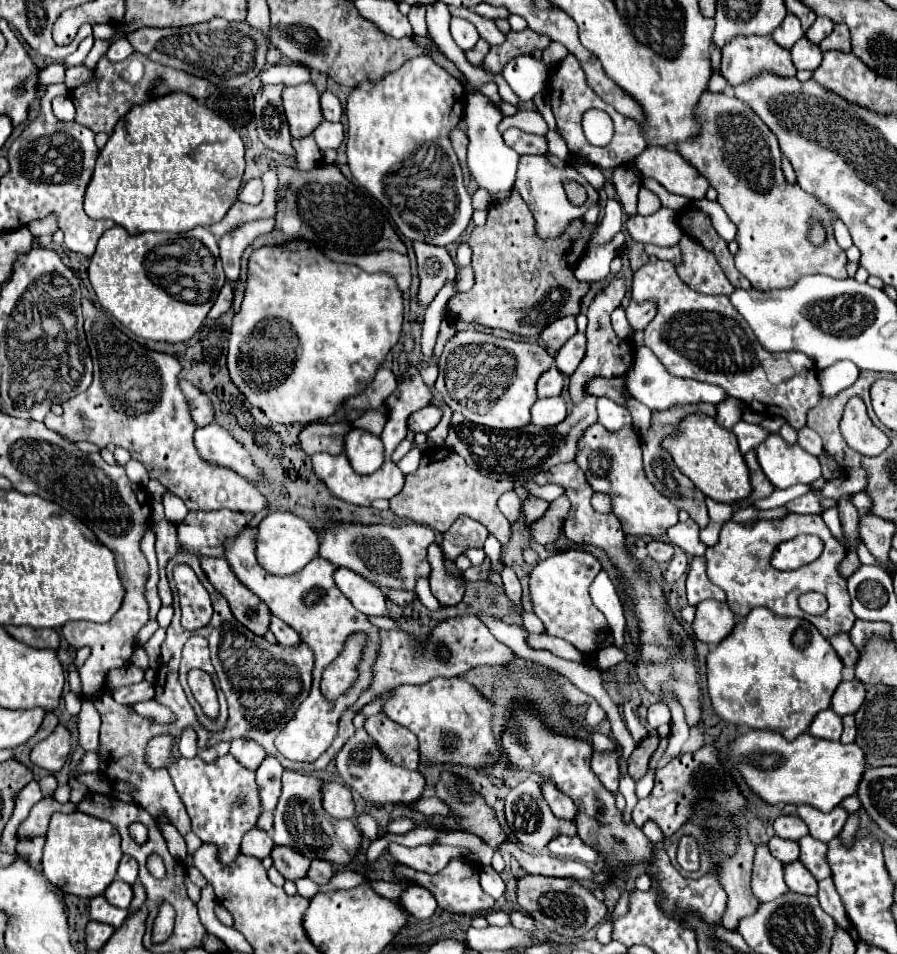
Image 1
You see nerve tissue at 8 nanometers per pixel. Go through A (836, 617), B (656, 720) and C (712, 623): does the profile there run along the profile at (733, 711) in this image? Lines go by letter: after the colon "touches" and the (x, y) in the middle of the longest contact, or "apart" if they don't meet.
A: touches (786, 616)
B: apart
C: touches (727, 635)

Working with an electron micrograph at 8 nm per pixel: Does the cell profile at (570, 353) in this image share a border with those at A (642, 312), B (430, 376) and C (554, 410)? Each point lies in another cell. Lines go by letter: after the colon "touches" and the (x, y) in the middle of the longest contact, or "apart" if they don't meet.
A: apart
B: apart
C: apart

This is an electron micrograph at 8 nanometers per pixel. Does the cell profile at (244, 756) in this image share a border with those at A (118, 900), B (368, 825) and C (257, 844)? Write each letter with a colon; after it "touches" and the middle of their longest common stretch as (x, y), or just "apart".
A: apart
B: apart
C: apart

